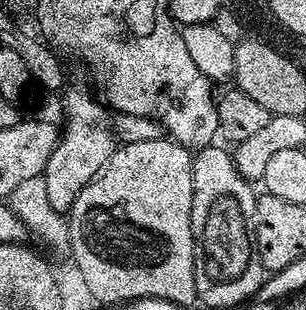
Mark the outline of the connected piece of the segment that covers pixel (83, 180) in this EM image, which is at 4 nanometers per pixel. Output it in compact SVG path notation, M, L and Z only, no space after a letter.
M74 84L66 92L66 128L61 133L56 150L52 150L52 158L48 158L46 171L42 173L44 186L48 186L48 202L57 212L66 214L80 190L88 186L88 182L106 165L108 158L116 147L116 139L110 129L107 109L96 99L95 93Z

